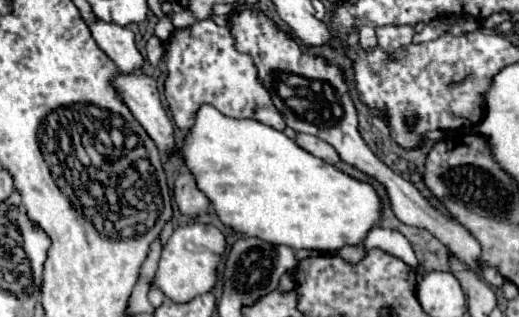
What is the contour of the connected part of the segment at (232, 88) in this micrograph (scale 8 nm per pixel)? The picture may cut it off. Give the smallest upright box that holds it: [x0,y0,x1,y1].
[164,20,286,132]

